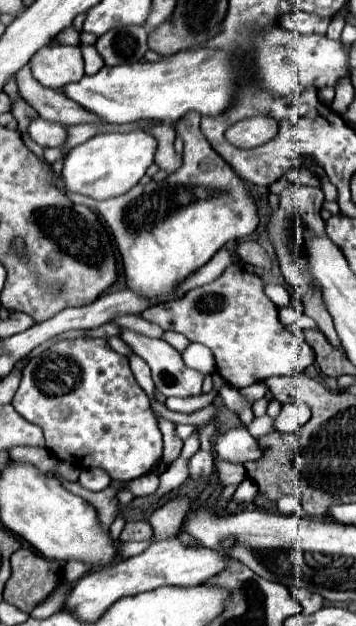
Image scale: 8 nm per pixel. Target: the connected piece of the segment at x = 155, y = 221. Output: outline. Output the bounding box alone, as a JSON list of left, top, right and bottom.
[53,113,259,301]

